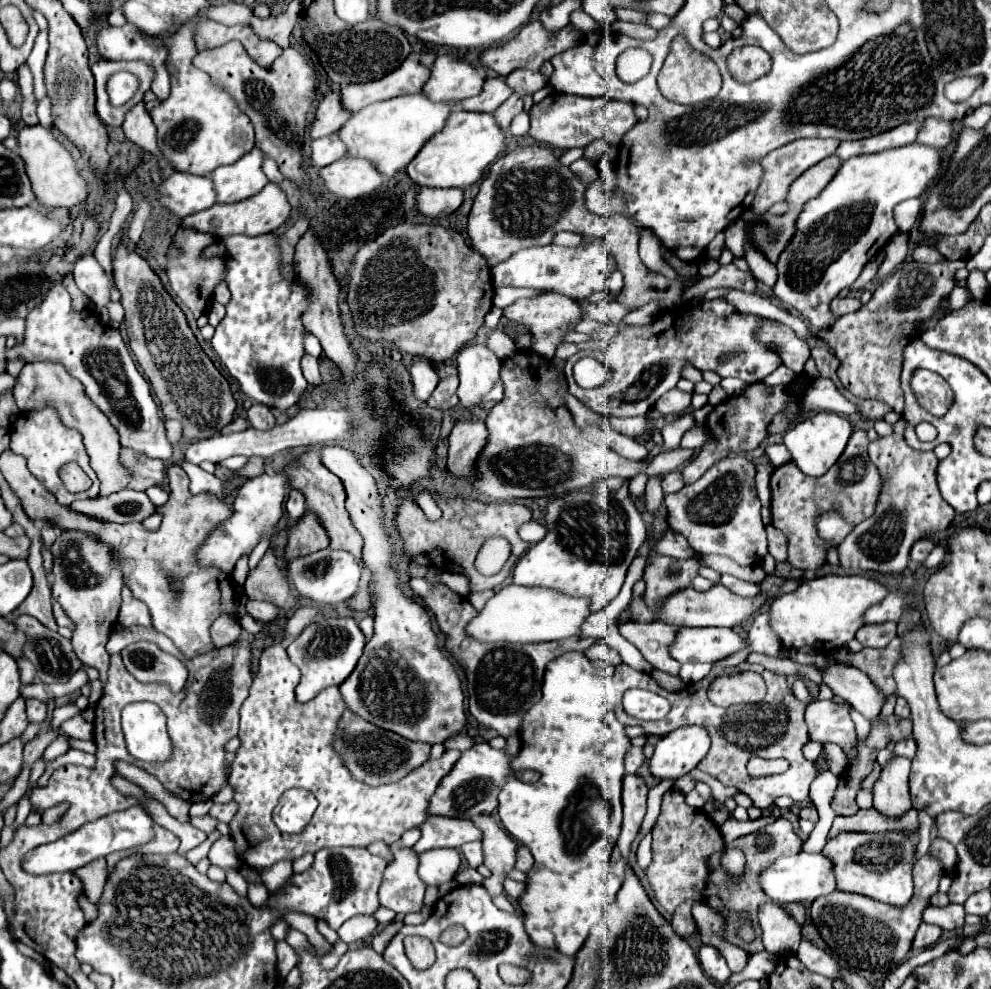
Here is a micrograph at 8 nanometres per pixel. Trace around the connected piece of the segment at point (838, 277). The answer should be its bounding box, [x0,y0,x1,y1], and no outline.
[772,144,940,328]

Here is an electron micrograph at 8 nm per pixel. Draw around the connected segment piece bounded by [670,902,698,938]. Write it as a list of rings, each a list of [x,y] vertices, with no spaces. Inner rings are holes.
[[[696,902],[680,904],[680,906],[676,908],[676,912],[672,914],[672,920],[670,920],[672,928],[674,928],[678,934],[680,934],[680,932],[686,932],[688,938],[698,930],[698,928],[696,928],[696,922],[694,922],[694,918],[692,918],[692,914],[690,914],[690,908],[692,908],[694,904],[696,904]]]

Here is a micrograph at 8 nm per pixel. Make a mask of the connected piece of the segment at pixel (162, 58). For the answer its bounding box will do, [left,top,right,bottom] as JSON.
[96,24,170,100]

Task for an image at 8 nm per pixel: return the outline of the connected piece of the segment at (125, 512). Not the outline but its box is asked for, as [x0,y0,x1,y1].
[70,490,156,522]

